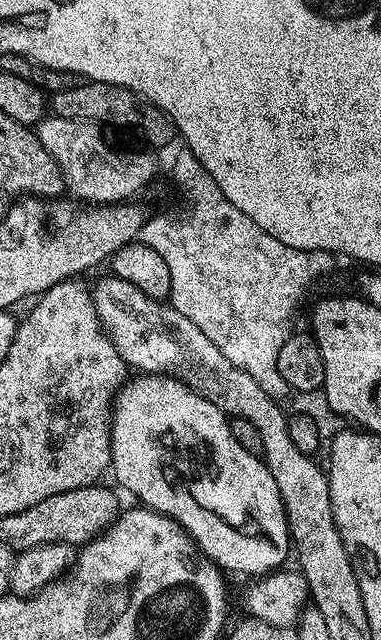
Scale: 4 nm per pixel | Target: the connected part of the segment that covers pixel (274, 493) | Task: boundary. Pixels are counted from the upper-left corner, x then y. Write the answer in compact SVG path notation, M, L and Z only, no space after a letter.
M137 374L128 382L121 385L120 392L116 393L113 401L113 419L109 425L111 434L111 465L112 475L117 475L117 480L133 496L138 496L144 507L152 508L154 512L162 512L170 516L193 541L196 551L204 559L214 563L218 568L229 572L242 572L249 578L264 578L270 572L276 572L282 567L285 555L290 555L291 541L289 539L289 523L285 517L285 507L279 494L279 486L275 486L275 478L271 478L271 470L265 465L264 459L258 453L243 450L239 442L235 442L235 434L231 434L229 425L230 417L221 411L207 398L200 396L193 388L188 388L182 380L176 380L173 376L158 376L156 374Z

